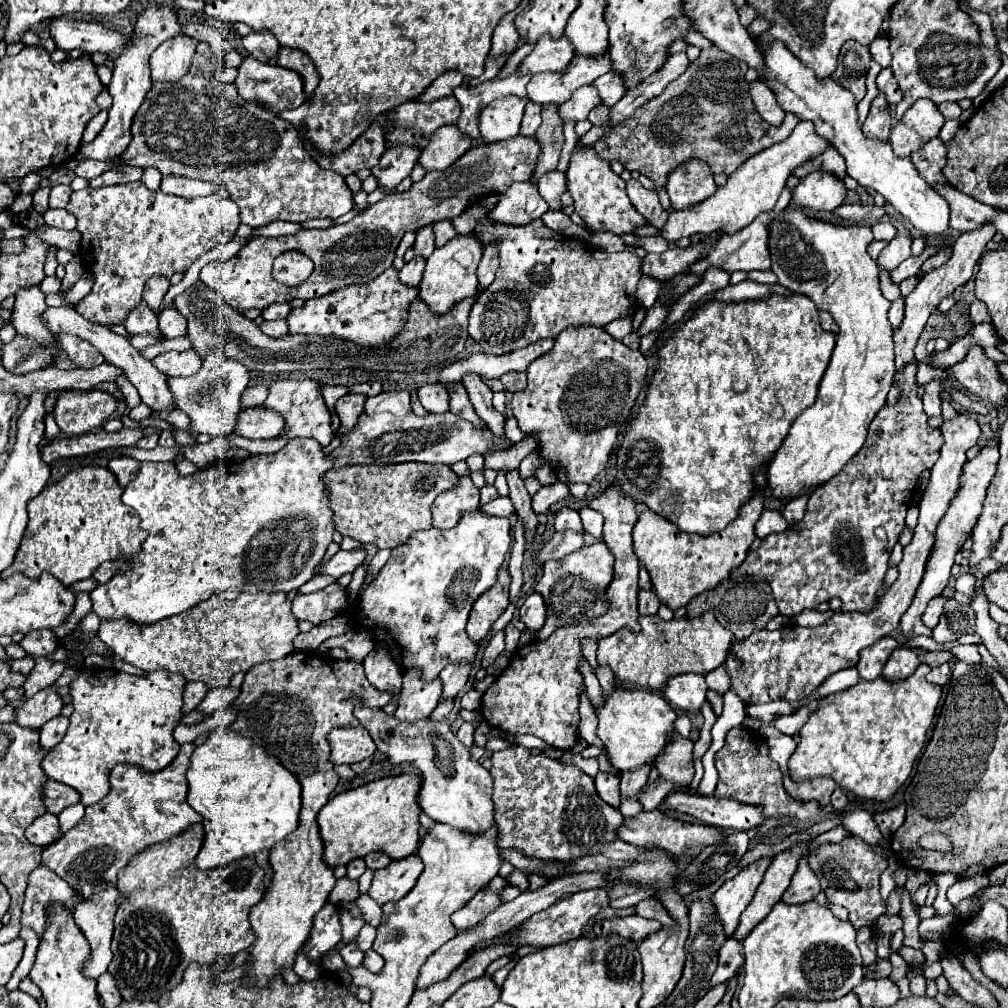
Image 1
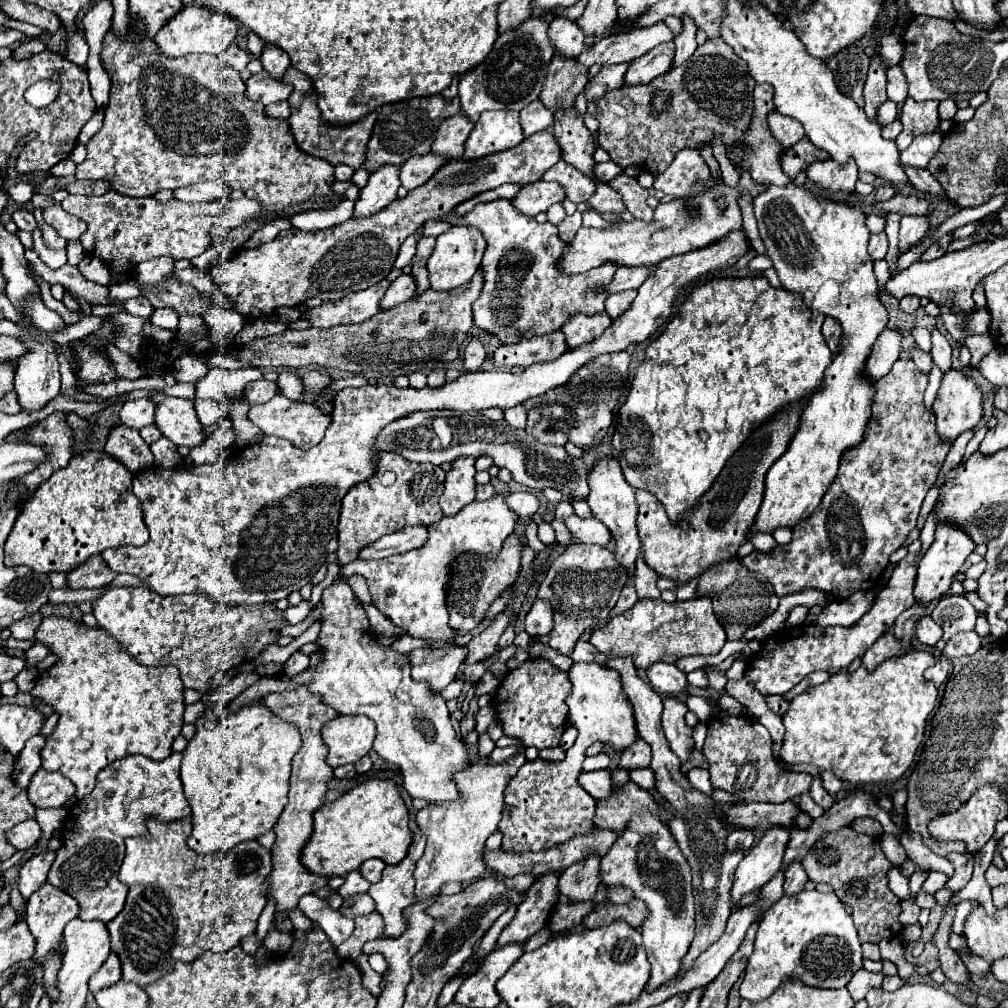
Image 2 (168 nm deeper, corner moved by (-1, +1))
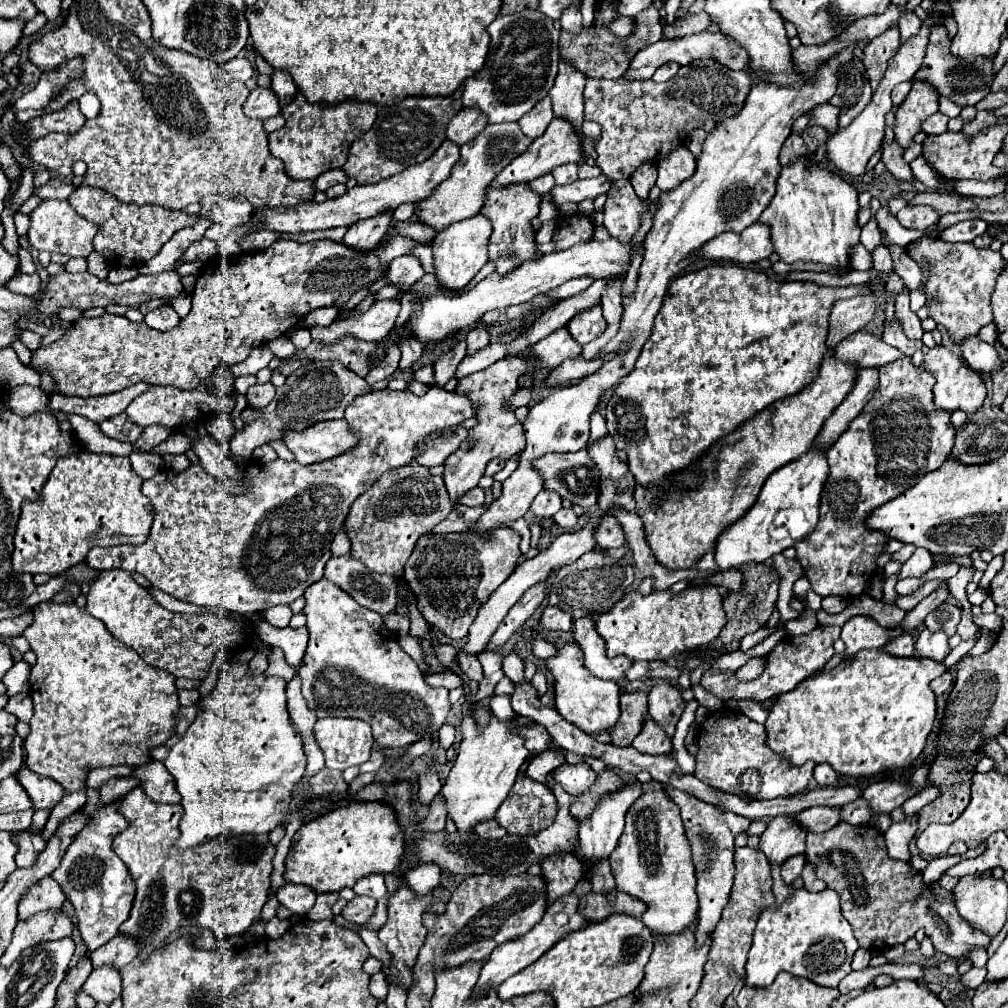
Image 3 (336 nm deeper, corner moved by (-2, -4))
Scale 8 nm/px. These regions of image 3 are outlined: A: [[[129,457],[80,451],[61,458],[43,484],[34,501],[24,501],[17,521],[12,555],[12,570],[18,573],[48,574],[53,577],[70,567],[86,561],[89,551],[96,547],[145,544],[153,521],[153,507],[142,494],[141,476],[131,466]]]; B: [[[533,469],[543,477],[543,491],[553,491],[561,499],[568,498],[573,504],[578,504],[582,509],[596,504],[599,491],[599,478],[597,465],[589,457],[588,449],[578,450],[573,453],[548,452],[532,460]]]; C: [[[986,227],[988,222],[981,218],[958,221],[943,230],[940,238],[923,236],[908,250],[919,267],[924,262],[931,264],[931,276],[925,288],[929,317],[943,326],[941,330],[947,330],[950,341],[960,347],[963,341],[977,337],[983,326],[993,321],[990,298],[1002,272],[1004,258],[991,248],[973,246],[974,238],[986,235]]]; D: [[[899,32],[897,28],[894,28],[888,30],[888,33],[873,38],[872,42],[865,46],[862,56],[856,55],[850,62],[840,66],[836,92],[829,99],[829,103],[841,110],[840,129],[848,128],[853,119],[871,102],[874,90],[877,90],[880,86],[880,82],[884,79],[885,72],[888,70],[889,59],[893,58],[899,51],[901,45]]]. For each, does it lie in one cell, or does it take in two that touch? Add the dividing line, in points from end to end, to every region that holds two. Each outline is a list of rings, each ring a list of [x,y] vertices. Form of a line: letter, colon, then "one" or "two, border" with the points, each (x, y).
A: one
B: one
C: two, border (939, 239), (949, 242), (971, 242)
D: two, border (862, 56), (861, 59), (864, 64), (865, 73), (873, 91)

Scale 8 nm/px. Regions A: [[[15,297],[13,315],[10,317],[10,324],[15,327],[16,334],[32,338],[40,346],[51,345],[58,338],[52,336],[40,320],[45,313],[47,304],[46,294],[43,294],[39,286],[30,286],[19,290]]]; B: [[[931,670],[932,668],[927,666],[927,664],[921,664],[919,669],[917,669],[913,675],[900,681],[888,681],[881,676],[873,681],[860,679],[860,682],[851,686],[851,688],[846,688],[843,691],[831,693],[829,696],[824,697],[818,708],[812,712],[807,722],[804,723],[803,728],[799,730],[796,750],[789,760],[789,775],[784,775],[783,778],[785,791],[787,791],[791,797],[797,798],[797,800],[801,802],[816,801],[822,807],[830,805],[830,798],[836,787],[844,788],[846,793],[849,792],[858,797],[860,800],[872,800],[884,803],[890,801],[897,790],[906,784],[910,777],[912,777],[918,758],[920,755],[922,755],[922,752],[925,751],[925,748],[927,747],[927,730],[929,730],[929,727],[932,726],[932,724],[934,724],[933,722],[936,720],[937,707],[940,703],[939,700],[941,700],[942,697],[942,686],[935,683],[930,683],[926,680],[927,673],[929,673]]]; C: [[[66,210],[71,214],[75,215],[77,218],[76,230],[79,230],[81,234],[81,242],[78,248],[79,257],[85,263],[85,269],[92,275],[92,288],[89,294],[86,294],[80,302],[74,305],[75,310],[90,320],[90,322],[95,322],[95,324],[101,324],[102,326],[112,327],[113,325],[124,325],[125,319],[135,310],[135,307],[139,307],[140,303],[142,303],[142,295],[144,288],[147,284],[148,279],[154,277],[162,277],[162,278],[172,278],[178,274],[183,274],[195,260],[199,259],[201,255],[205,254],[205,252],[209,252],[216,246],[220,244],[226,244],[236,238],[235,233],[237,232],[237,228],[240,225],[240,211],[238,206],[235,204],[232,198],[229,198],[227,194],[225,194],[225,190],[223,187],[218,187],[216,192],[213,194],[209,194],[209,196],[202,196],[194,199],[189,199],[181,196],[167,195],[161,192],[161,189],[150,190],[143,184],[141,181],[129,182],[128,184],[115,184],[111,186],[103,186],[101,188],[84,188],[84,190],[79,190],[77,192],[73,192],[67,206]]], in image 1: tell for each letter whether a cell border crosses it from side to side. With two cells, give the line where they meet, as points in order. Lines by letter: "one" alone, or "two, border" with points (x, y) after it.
A: one
B: two, border (787, 775), (798, 782), (820, 776), (830, 777), (838, 786)
C: one

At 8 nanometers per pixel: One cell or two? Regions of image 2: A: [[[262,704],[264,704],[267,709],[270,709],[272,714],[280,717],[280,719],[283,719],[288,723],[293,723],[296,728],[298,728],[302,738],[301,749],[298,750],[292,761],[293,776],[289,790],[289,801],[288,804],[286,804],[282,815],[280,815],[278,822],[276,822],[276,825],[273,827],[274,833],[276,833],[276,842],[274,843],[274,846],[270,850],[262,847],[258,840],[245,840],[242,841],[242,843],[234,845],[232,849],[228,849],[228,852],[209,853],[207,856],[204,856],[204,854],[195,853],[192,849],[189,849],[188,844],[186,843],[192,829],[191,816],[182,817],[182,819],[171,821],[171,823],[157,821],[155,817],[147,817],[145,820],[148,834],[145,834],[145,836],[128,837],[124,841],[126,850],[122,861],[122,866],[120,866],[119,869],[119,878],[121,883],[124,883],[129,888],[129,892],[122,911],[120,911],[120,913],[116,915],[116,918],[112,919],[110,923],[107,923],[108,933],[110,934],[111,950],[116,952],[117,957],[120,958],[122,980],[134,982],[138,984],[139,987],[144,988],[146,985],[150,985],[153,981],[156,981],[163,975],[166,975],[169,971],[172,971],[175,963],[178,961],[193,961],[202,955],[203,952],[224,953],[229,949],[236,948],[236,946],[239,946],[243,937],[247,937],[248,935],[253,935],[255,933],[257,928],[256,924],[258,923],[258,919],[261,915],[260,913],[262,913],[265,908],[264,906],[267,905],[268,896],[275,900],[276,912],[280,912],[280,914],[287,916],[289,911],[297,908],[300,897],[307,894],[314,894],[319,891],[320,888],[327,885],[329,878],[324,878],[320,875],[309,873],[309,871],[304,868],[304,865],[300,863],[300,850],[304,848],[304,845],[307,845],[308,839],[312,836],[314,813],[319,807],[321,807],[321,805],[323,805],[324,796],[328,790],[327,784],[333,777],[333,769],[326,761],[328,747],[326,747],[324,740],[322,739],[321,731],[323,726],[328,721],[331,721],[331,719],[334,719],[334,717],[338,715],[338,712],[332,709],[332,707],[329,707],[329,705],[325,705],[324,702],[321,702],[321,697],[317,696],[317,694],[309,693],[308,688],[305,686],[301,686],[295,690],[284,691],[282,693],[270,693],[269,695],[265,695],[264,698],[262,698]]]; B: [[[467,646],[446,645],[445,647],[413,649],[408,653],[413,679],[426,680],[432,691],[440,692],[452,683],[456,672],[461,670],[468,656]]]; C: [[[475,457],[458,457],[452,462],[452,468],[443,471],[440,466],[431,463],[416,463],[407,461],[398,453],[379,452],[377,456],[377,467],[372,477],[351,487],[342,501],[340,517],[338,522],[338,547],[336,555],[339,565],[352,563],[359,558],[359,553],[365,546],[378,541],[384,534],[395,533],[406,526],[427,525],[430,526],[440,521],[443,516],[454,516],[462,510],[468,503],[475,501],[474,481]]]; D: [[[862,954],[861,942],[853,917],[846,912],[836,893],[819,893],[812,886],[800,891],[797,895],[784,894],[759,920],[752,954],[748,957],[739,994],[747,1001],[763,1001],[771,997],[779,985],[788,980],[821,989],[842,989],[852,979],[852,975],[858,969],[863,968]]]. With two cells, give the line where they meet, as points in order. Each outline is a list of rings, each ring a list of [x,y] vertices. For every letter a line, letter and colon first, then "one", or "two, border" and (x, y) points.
A: two, border (271, 849), (272, 868), (267, 876), (267, 887), (265, 890), (267, 896)
B: one
C: two, border (446, 473), (443, 483), (444, 488), (437, 501), (443, 515)
D: one

